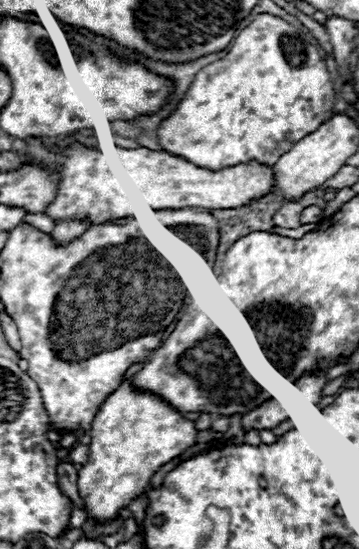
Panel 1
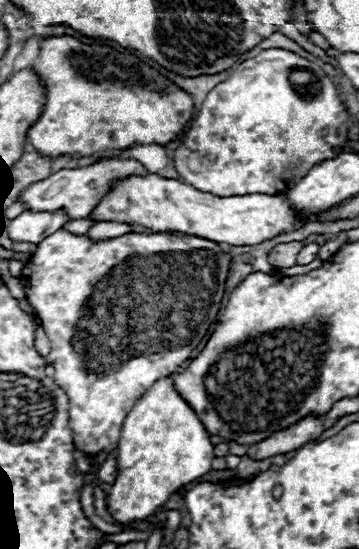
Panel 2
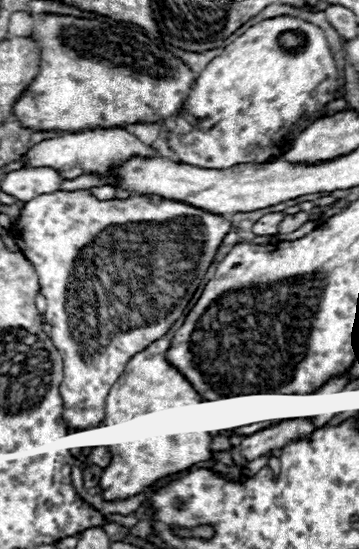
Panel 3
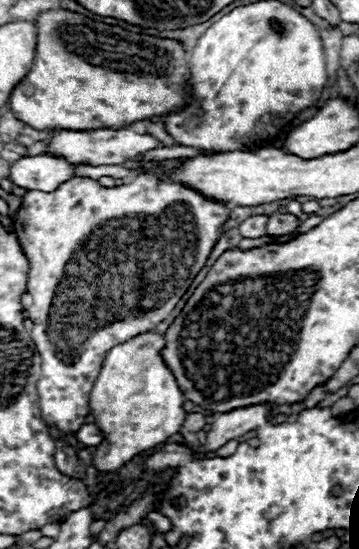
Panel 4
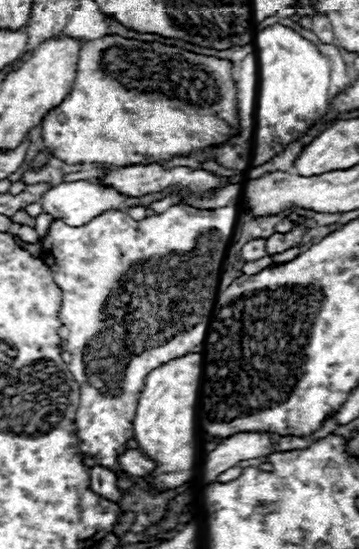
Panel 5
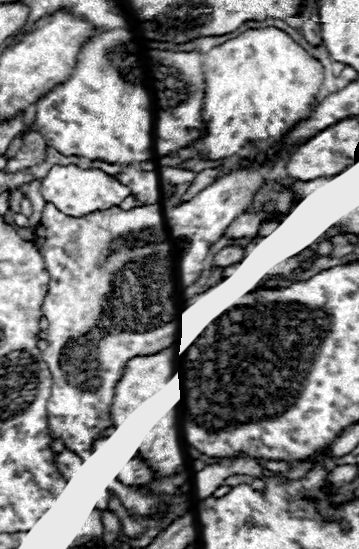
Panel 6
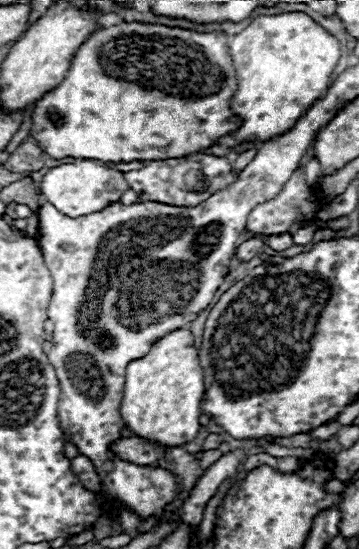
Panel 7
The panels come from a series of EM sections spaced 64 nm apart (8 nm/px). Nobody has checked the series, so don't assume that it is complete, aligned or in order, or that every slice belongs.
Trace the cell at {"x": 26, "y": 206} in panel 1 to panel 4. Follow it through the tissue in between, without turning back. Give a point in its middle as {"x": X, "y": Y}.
{"x": 105, "y": 146}

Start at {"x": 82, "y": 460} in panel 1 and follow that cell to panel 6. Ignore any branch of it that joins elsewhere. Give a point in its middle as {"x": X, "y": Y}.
{"x": 132, "y": 472}

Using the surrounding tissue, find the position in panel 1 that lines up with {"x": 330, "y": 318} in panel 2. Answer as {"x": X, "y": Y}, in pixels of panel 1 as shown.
{"x": 323, "y": 281}

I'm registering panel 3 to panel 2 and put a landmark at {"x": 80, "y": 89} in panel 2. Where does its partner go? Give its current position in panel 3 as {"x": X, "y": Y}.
{"x": 65, "y": 63}

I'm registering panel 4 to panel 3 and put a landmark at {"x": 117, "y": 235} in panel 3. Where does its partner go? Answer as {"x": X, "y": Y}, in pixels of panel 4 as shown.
{"x": 113, "y": 224}

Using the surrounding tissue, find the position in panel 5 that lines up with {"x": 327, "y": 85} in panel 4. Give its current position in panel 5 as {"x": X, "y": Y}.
{"x": 330, "y": 111}

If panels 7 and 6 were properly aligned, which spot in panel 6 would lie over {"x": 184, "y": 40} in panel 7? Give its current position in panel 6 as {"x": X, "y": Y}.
{"x": 159, "y": 53}

